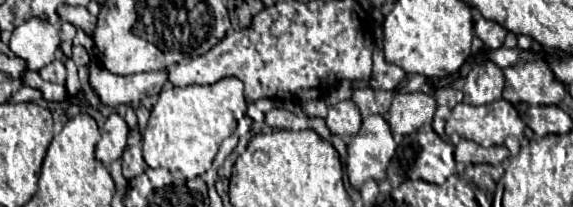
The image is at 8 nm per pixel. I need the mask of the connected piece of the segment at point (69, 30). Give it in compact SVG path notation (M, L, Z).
M63 23L61 25L61 53L63 55L71 55L71 45L73 45L73 37L75 37L75 25L71 23Z

